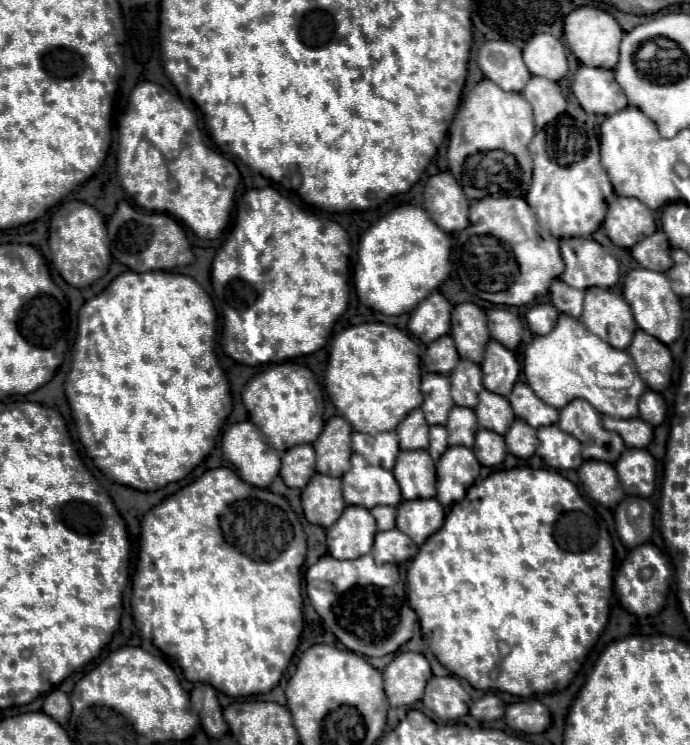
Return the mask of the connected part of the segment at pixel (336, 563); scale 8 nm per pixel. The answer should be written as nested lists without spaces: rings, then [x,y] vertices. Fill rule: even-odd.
[[[323,555],[307,569],[305,583],[313,609],[349,651],[363,657],[383,657],[413,637],[417,615],[405,601],[405,585],[395,565],[377,565],[371,555],[353,561]]]

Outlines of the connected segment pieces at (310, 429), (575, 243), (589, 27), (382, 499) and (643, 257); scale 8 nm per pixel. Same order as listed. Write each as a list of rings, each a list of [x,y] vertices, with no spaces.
[[[291,361],[267,365],[263,373],[255,375],[245,385],[243,405],[249,411],[249,421],[253,421],[267,443],[281,453],[301,443],[313,443],[324,426],[323,391],[315,375],[305,365]]]
[[[568,238],[560,241],[565,270],[560,278],[577,289],[609,289],[619,281],[619,265],[592,238]]]
[[[579,7],[579,9],[571,11],[565,19],[563,35],[565,35],[565,41],[571,49],[571,53],[583,65],[587,65],[587,67],[605,67],[605,69],[613,69],[617,65],[619,43],[623,39],[623,29],[613,19],[613,15],[609,15],[607,11],[601,11],[597,7]]]
[[[351,455],[351,469],[343,475],[343,495],[347,505],[359,505],[373,509],[377,505],[397,507],[401,503],[401,491],[393,473],[369,465],[361,455]]]
[[[663,231],[653,233],[651,237],[645,237],[641,243],[637,243],[631,249],[635,261],[651,271],[667,271],[671,269],[673,261],[671,261],[671,249],[669,249],[669,241],[667,235]]]

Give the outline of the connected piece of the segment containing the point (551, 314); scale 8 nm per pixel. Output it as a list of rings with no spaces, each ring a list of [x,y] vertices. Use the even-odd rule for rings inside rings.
[[[543,303],[543,305],[535,305],[527,311],[525,319],[527,319],[527,325],[529,329],[535,333],[535,335],[547,335],[555,323],[557,323],[557,317],[559,317],[559,311],[549,305],[549,303]]]

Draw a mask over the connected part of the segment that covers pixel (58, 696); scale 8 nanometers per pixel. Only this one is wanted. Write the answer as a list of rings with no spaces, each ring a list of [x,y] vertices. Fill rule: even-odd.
[[[53,689],[47,697],[45,697],[45,703],[43,703],[43,713],[53,717],[57,723],[65,725],[69,721],[69,715],[71,715],[71,707],[69,707],[69,697],[59,691],[59,689]]]

